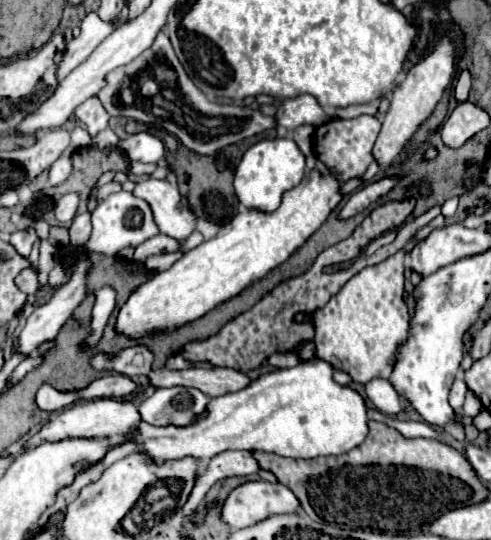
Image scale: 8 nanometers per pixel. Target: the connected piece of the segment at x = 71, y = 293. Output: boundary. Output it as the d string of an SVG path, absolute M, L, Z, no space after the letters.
M82 258L80 262L76 262L74 268L72 268L72 278L70 278L64 286L60 286L60 288L56 290L56 294L54 294L46 304L38 306L38 308L30 314L30 318L26 320L22 332L18 334L18 352L22 352L24 356L30 356L30 354L36 352L36 348L38 348L44 340L52 340L52 338L58 334L58 330L62 328L62 324L72 316L74 308L76 308L76 306L84 300L84 296L86 296L84 278L86 278L88 270L90 270L90 262L88 262L86 258Z

